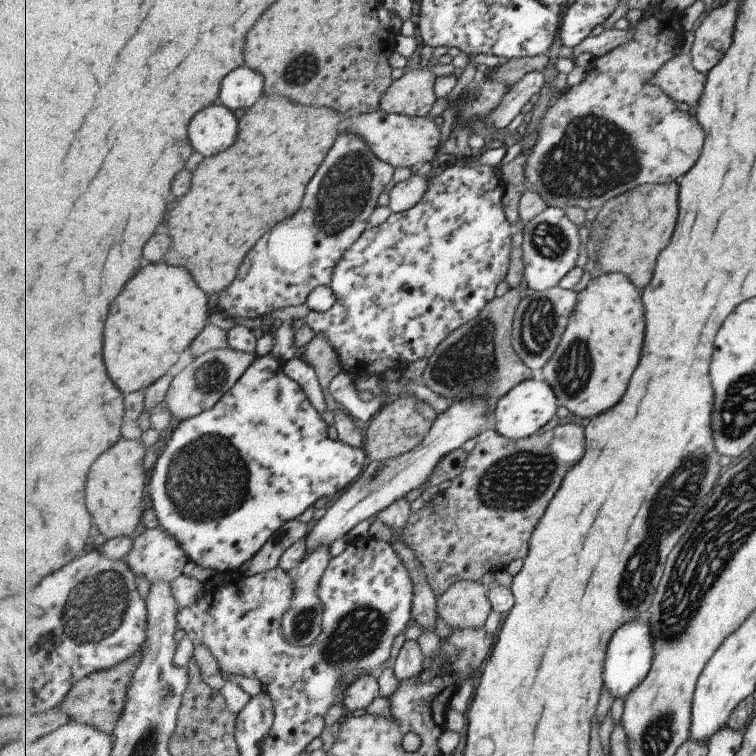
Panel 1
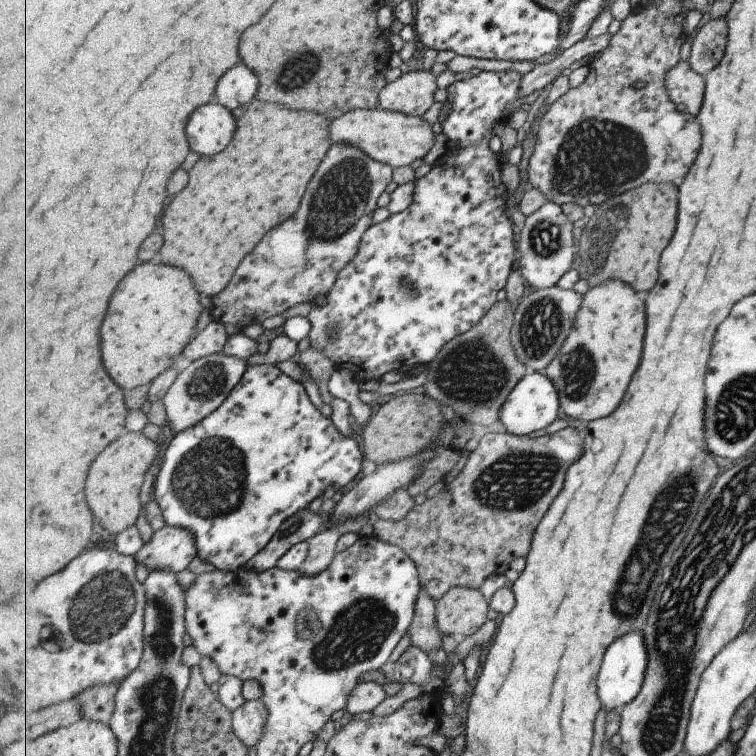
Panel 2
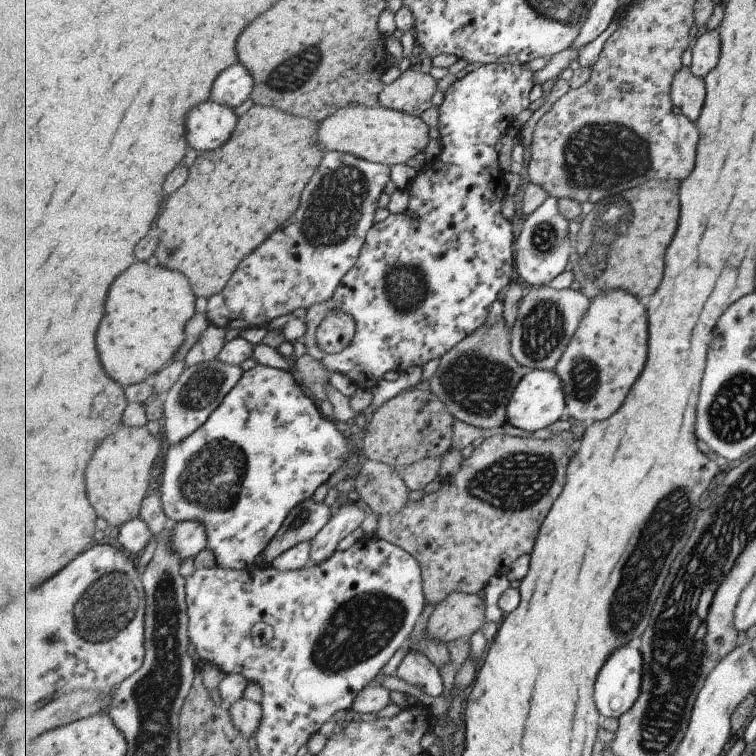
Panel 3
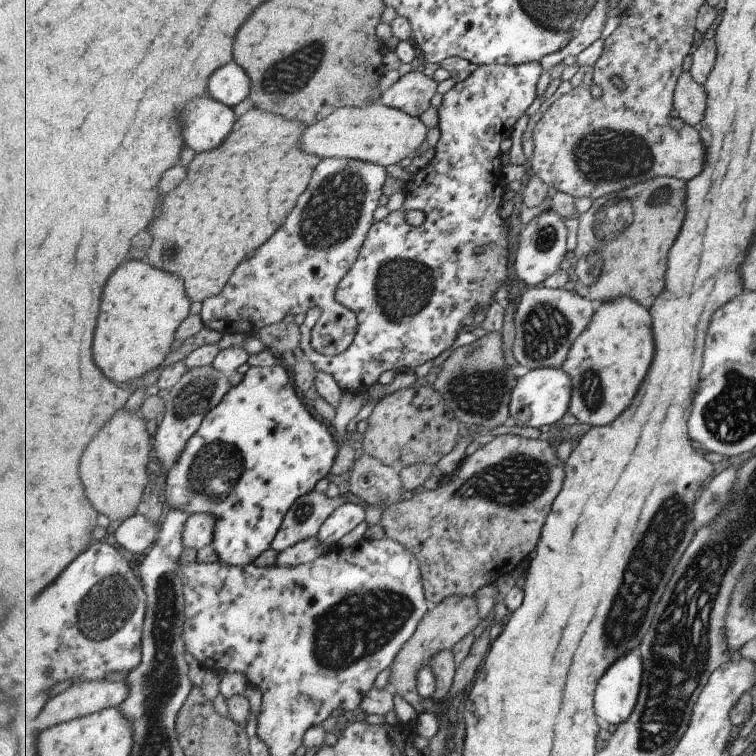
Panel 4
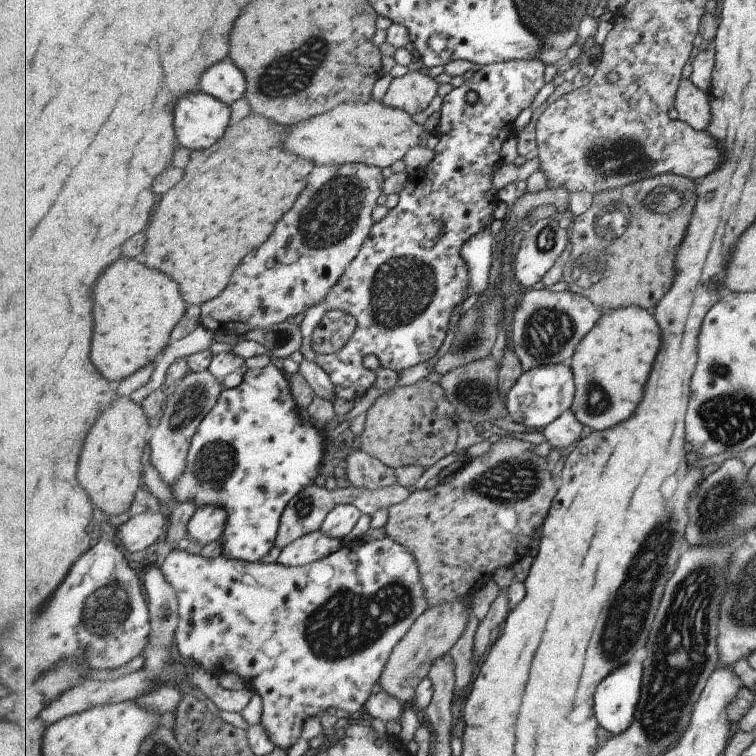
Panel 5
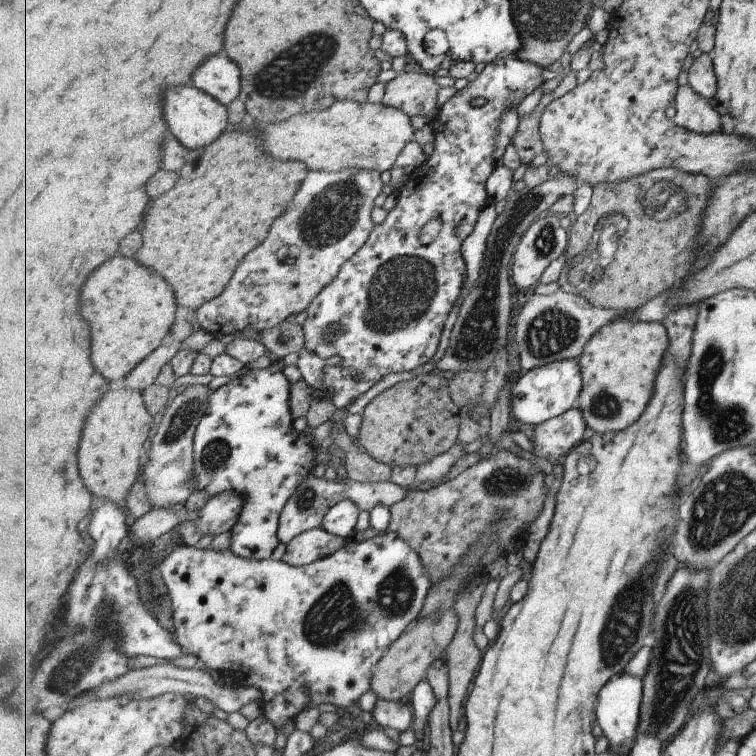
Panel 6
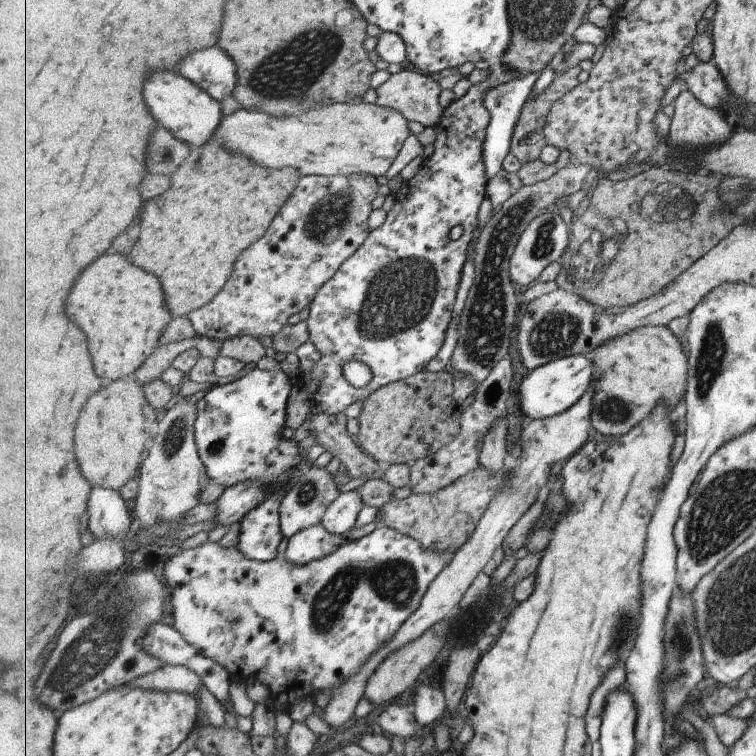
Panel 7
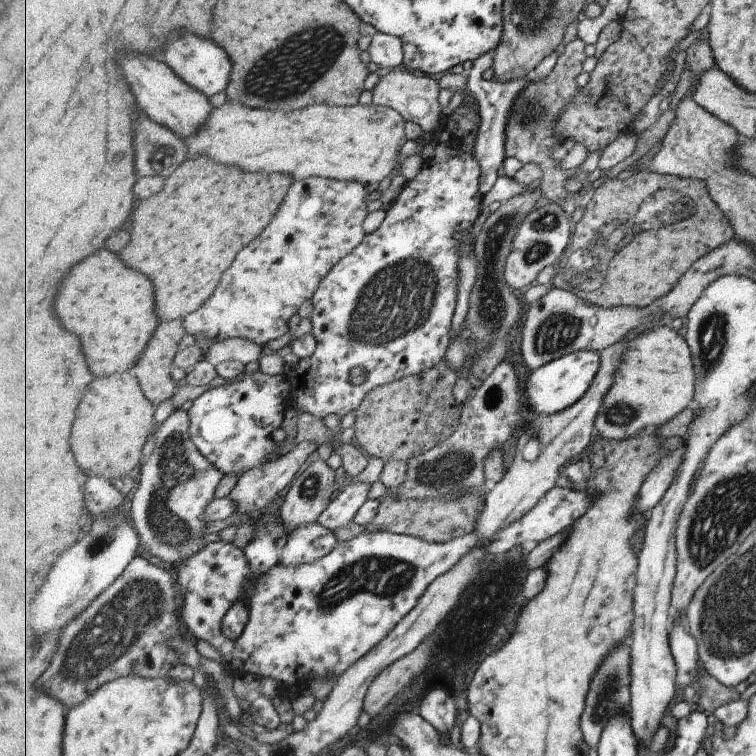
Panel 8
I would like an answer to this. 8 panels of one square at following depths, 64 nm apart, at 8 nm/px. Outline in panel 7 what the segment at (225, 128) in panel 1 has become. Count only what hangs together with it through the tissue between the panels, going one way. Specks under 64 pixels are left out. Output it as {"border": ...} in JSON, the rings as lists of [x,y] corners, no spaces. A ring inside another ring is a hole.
{"border":[[[155,72],[151,80],[147,80],[147,104],[155,112],[157,120],[171,130],[177,138],[189,144],[205,144],[211,136],[218,132],[221,125],[221,104],[206,90],[201,90],[193,82],[185,80],[173,72]]]}

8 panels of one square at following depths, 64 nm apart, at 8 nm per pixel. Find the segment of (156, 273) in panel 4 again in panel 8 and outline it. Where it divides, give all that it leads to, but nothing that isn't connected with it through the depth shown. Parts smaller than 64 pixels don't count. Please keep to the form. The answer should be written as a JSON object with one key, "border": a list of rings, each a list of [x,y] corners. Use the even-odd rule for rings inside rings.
{"border":[[[107,250],[91,256],[75,268],[71,280],[63,284],[55,304],[65,328],[83,336],[87,360],[97,376],[131,372],[150,346],[154,332],[162,324],[155,314],[155,284],[143,272],[129,268],[117,254]]]}

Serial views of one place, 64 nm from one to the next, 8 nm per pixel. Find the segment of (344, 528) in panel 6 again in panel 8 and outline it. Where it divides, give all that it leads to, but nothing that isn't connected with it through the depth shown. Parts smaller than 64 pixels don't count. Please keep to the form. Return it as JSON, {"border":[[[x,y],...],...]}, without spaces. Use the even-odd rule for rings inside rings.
{"border":[[[363,483],[347,486],[330,502],[330,506],[323,512],[318,522],[331,530],[343,528],[349,522],[354,522],[361,507],[369,500],[369,486],[370,484]]]}

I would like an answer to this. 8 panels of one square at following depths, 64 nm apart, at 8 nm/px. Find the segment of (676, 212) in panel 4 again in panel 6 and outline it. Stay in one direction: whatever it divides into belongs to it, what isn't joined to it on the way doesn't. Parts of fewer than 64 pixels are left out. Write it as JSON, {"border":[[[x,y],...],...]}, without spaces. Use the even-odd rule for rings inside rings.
{"border":[[[659,169],[627,180],[602,183],[593,188],[588,209],[573,218],[569,228],[570,243],[565,252],[568,262],[560,284],[568,293],[583,294],[591,298],[593,304],[603,309],[615,309],[615,312],[627,313],[639,309],[657,299],[663,292],[679,284],[693,264],[695,252],[695,234],[701,224],[701,212],[707,206],[707,194],[713,180],[705,176],[695,176],[679,169]],[[626,216],[630,220],[629,228],[620,234],[614,227],[614,218]]]}

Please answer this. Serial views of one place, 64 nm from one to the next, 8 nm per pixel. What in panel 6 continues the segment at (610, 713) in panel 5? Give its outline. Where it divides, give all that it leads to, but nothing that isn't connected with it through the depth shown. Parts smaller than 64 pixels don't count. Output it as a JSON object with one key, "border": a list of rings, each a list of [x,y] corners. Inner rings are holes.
{"border":[[[623,670],[617,678],[609,680],[603,686],[603,692],[599,694],[599,708],[597,708],[597,716],[599,716],[599,724],[602,726],[602,734],[606,737],[609,750],[628,755],[633,750],[635,744],[636,730],[640,721],[643,702],[643,679],[633,676]]]}

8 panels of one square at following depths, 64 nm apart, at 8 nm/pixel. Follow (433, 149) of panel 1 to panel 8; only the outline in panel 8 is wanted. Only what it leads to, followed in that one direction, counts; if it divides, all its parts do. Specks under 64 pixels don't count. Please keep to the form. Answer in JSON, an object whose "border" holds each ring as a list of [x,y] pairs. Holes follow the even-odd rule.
{"border":[[[228,101],[225,105],[215,110],[215,120],[211,120],[211,128],[207,128],[207,132],[203,132],[203,136],[195,136],[195,138],[185,139],[186,143],[191,144],[191,156],[197,156],[197,154],[211,154],[215,156],[219,162],[225,162],[225,164],[231,164],[231,166],[241,166],[241,168],[247,168],[251,172],[267,172],[267,174],[273,174],[273,172],[289,172],[295,176],[295,180],[305,180],[305,178],[311,178],[311,176],[321,176],[326,179],[349,181],[350,183],[356,183],[357,181],[368,184],[374,182],[381,182],[383,178],[387,178],[395,168],[397,164],[400,164],[401,160],[401,146],[407,142],[408,136],[406,133],[406,120],[397,112],[394,108],[384,107],[383,105],[376,105],[374,102],[371,105],[356,104],[351,105],[311,105],[301,110],[296,111],[272,111],[269,109],[254,109],[233,101]]]}

